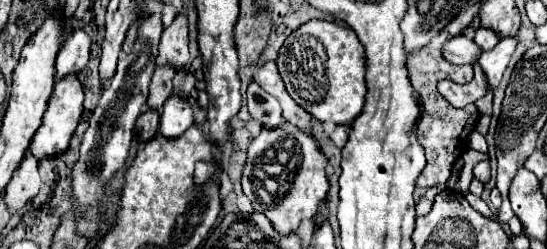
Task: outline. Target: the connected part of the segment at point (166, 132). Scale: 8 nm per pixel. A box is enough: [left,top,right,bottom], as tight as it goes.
[160,94,194,138]

